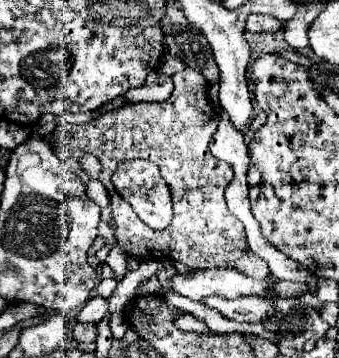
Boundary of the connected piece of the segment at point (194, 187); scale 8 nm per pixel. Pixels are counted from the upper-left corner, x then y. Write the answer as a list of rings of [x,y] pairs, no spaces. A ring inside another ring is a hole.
[[[185,68],[181,72],[177,72],[173,76],[173,94],[169,100],[165,102],[137,102],[137,104],[125,104],[125,108],[117,108],[117,112],[105,112],[99,118],[85,122],[85,124],[69,124],[69,168],[73,172],[77,172],[79,178],[89,176],[79,160],[85,154],[93,154],[99,162],[101,162],[101,174],[99,180],[101,184],[109,190],[111,194],[111,210],[113,210],[113,220],[117,222],[117,230],[115,236],[119,240],[119,246],[129,254],[129,256],[137,256],[137,258],[145,258],[147,260],[147,250],[151,254],[151,258],[157,260],[175,260],[185,264],[191,270],[203,270],[203,268],[235,268],[247,276],[257,276],[263,278],[265,276],[265,262],[255,256],[251,250],[247,250],[247,258],[245,258],[245,230],[243,224],[229,212],[227,202],[225,202],[225,188],[227,184],[233,180],[233,168],[221,160],[217,160],[211,152],[209,152],[209,140],[217,130],[217,114],[213,112],[213,106],[209,102],[207,96],[207,82],[205,78],[191,70]],[[125,160],[149,160],[155,162],[159,166],[161,178],[167,182],[171,196],[173,196],[173,222],[169,228],[157,232],[153,228],[149,228],[147,224],[143,224],[139,220],[139,216],[133,212],[133,208],[121,198],[121,194],[113,188],[111,176],[117,170],[119,162]]]

